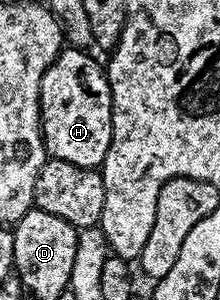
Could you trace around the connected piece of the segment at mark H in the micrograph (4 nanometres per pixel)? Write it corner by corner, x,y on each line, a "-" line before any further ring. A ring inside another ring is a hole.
72,46
66,47
57,56
57,61
43,74
41,83
41,137
45,151
52,159
72,162
75,166
100,169
107,158
107,150
113,137
113,99
108,71
89,56
88,51

